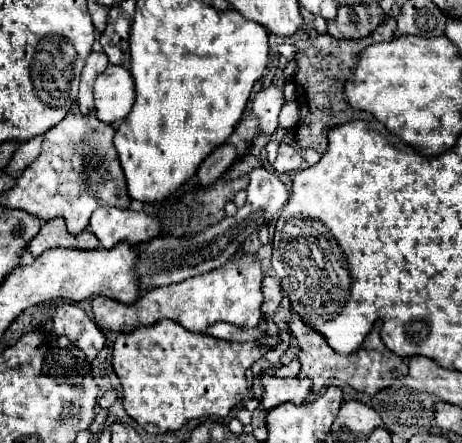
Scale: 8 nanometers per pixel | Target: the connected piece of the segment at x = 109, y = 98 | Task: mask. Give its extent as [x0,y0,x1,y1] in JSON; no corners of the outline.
[95,65,135,125]

